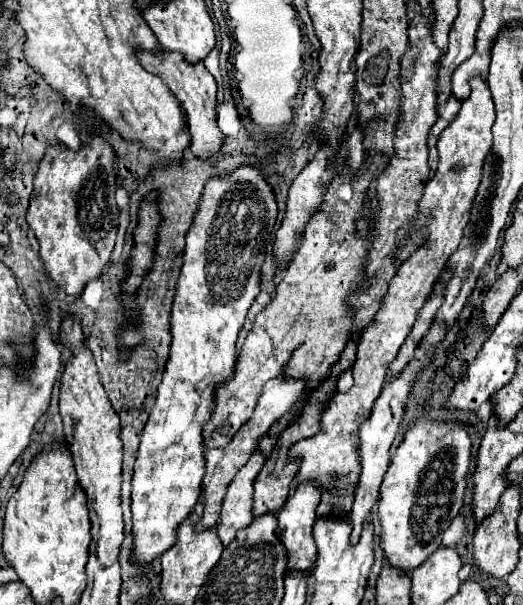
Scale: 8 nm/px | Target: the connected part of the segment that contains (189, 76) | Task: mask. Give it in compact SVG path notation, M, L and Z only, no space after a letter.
M162 49L160 53L148 53L148 51L142 53L140 51L138 55L140 55L140 63L144 65L144 69L160 75L160 79L168 85L172 95L180 101L180 105L186 113L186 123L188 123L188 131L192 137L192 145L190 145L192 153L200 159L208 159L214 153L218 153L222 147L224 135L216 125L216 81L208 73L204 63L202 61L188 63L182 53L168 51L168 49Z

